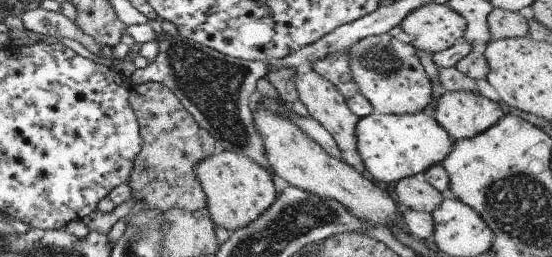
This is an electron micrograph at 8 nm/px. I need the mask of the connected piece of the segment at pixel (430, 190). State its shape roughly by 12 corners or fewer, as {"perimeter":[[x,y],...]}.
{"perimeter":[[415,175],[397,181],[396,201],[432,213],[441,192]]}

